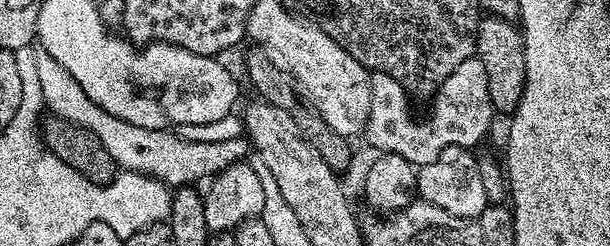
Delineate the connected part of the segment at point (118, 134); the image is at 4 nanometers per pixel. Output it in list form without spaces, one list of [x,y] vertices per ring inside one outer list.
[[[36,51],[36,70],[40,74],[40,90],[44,93],[46,108],[84,130],[92,130],[92,134],[104,142],[104,150],[108,150],[119,169],[152,176],[167,186],[194,186],[199,183],[197,180],[209,181],[228,166],[245,161],[246,155],[251,155],[252,145],[245,135],[224,142],[192,142],[178,137],[173,130],[144,130],[120,122],[120,118],[112,118],[112,114],[100,110],[92,98],[80,90],[80,84],[68,70],[47,52]]]

